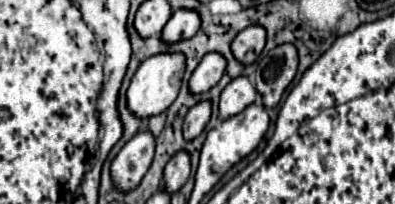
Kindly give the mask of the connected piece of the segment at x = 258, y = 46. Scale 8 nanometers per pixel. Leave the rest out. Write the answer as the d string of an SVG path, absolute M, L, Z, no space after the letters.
M250 25L242 29L232 41L232 53L238 61L248 65L258 59L260 51L264 49L264 43L266 43L266 29L258 25Z

